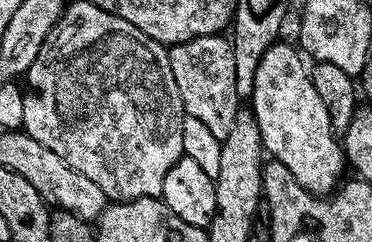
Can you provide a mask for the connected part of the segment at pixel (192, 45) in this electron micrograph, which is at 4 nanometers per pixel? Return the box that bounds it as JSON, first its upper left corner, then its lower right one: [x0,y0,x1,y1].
[168,34,238,140]

